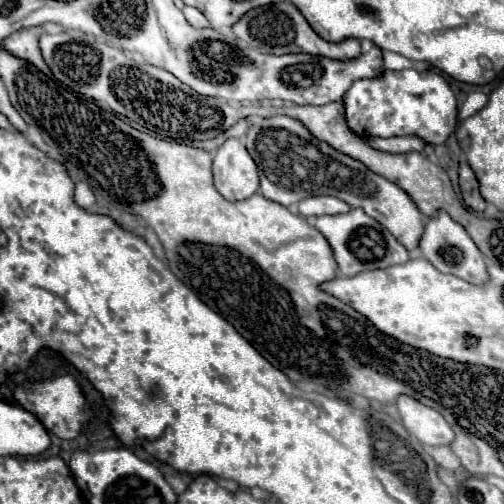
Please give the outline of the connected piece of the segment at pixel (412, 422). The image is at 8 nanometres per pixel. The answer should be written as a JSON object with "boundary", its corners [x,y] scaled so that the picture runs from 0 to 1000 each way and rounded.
{"boundary":[[[794,786],[786,806],[802,849],[837,881],[889,885],[901,873],[901,853],[873,817],[825,798],[813,786]]]}

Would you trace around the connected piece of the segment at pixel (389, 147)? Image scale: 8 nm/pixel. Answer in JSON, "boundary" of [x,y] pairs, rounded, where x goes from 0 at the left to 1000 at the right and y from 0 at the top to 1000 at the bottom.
{"boundary":[[[790,270],[790,274],[734,274],[730,286],[738,294],[750,294],[758,302],[774,306],[802,306],[802,302],[837,302],[845,282],[833,278],[829,270]]]}

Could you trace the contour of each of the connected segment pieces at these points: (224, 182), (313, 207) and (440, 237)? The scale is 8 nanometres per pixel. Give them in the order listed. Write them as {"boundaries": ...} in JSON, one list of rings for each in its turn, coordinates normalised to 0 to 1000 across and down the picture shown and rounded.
{"boundaries":[[[[452,274],[429,302],[425,369],[456,401],[488,397],[512,381],[512,333],[472,274]]],[[[619,389],[591,401],[595,429],[643,429],[643,425],[687,425],[694,409],[663,389]]],[[[873,417],[865,429],[853,429],[841,440],[841,460],[829,476],[829,492],[841,504],[841,512],[853,516],[857,528],[881,544],[901,544],[901,548],[909,548],[933,563],[960,563],[968,556],[956,500],[933,476],[925,456],[913,444],[905,444],[881,417]]]]}

